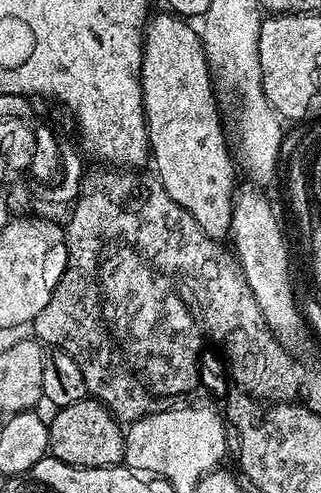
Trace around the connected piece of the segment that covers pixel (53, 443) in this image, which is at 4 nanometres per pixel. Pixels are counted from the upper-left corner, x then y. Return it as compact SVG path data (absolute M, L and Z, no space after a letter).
M91 396L78 400L78 404L66 404L55 411L56 415L48 422L48 449L51 457L80 468L106 468L118 466L124 461L125 431L120 430L117 415L111 414L102 403Z

